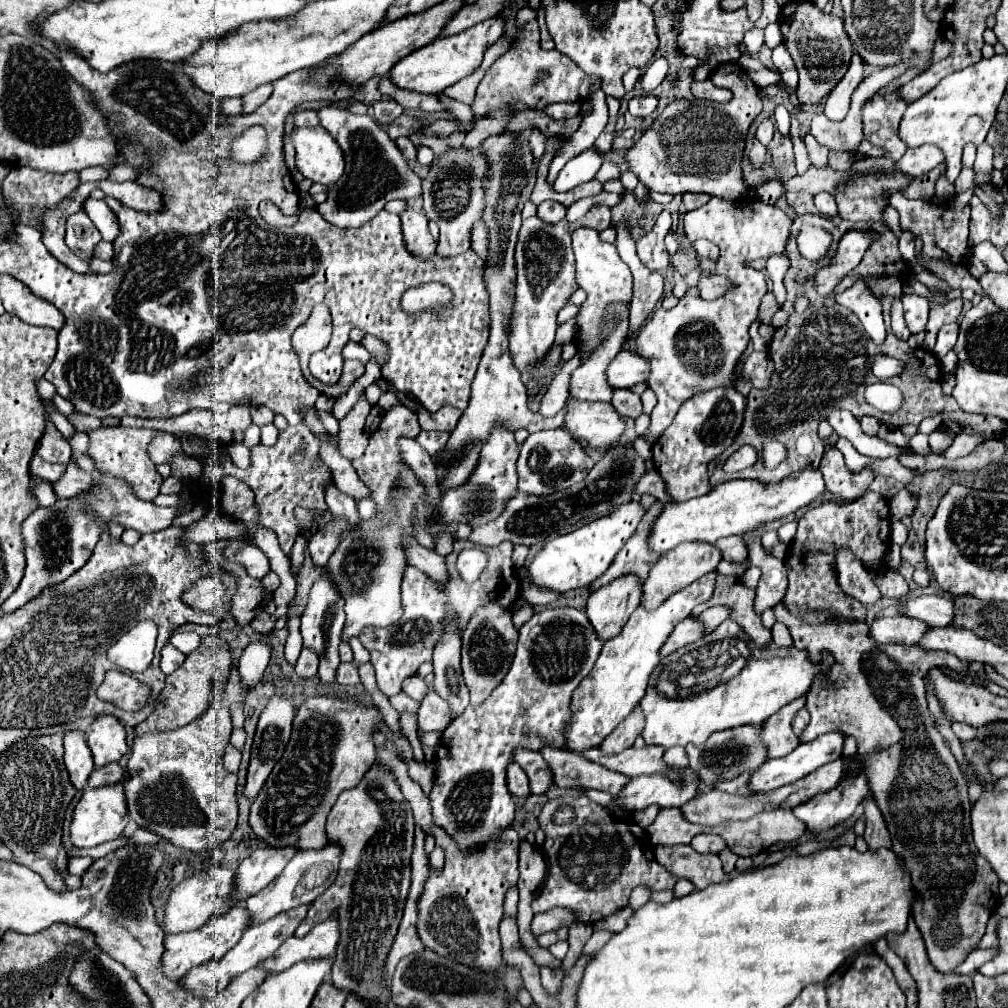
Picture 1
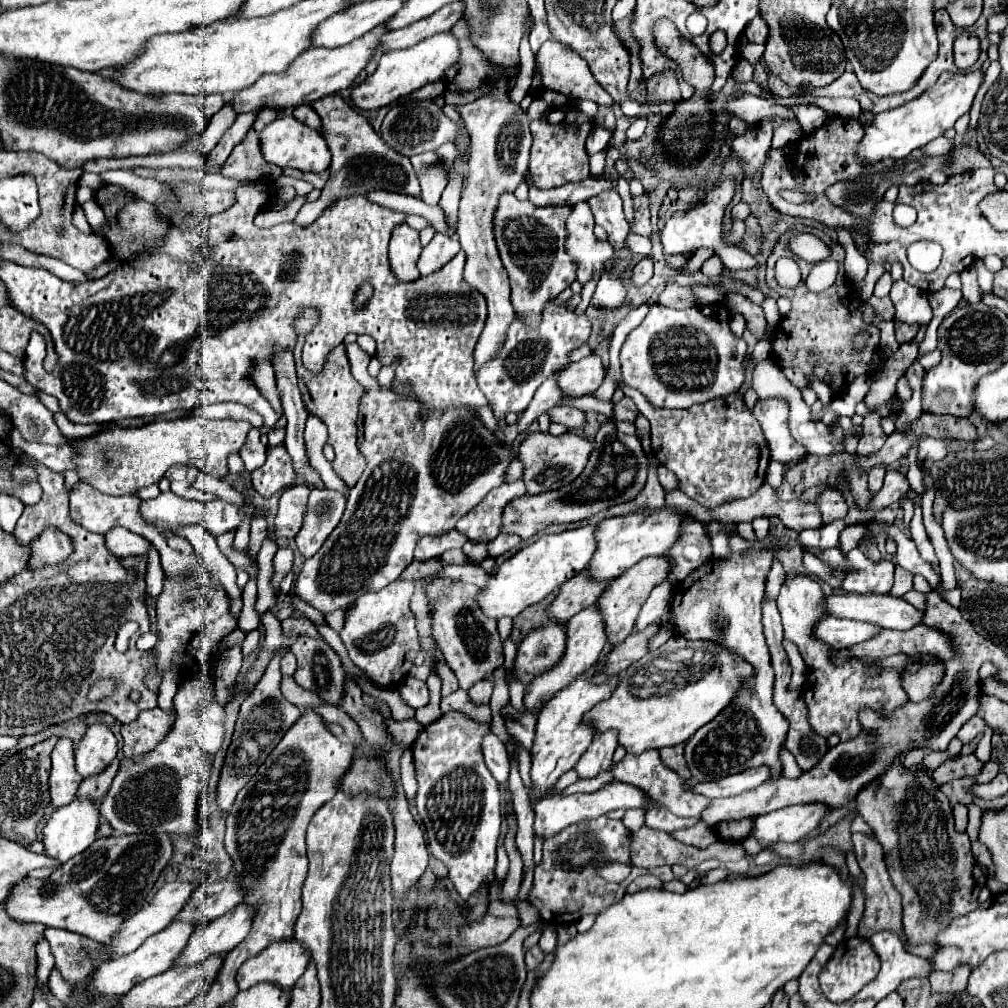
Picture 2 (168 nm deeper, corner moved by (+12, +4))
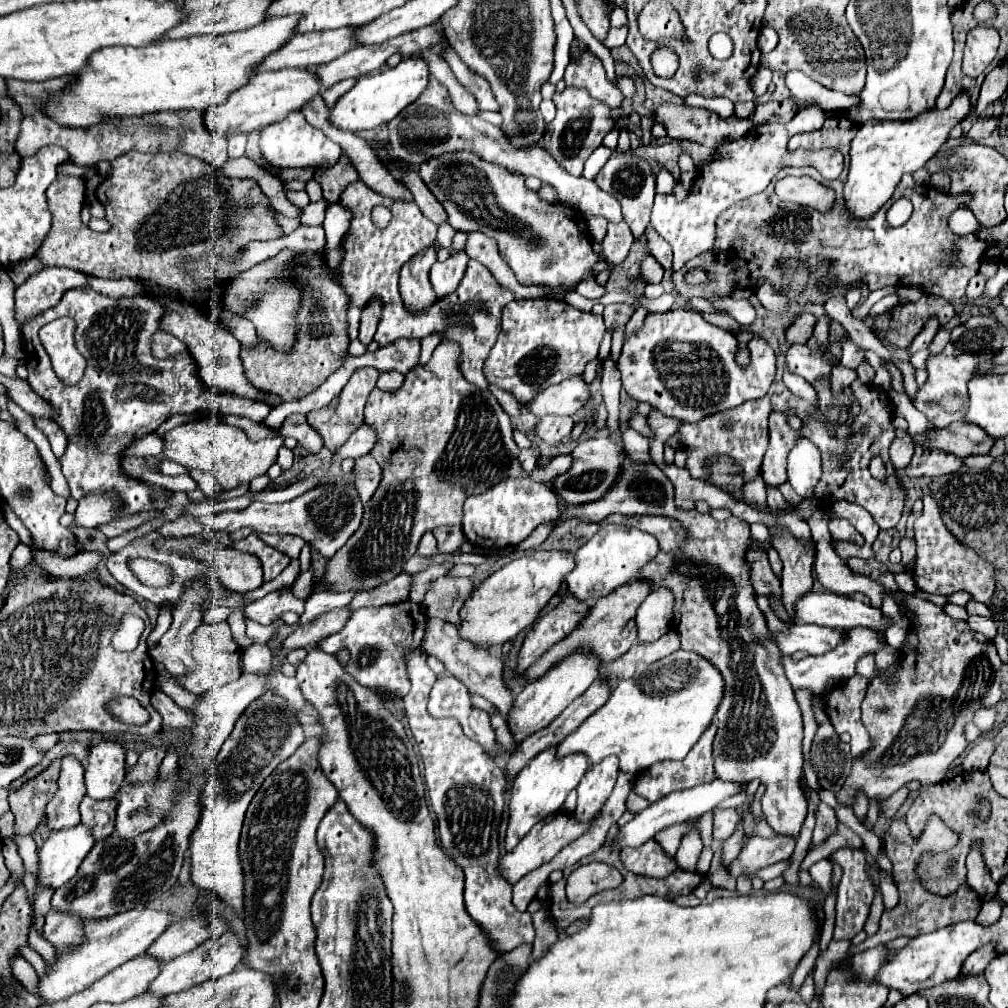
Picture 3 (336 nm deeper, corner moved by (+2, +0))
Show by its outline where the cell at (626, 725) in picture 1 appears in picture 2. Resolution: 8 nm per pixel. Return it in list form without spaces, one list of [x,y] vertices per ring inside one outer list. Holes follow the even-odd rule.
[[[605,732],[601,736],[595,736],[591,746],[585,750],[585,754],[579,758],[575,766],[577,776],[581,780],[589,780],[599,776],[601,772],[607,772],[615,748],[617,748],[617,732]]]

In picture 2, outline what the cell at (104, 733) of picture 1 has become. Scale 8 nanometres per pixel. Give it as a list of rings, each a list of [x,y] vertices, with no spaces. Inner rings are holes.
[[[105,724],[87,728],[79,748],[75,750],[75,768],[83,778],[101,774],[117,756],[117,738]]]

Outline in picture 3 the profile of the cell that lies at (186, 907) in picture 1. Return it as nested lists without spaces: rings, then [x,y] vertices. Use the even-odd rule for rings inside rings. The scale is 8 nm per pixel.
[[[133,908],[129,912],[105,920],[85,920],[87,942],[77,946],[73,952],[57,952],[59,962],[55,966],[49,966],[49,972],[43,978],[39,978],[41,996],[47,1002],[59,1002],[81,992],[83,988],[87,988],[91,982],[99,980],[107,972],[147,952],[147,948],[169,928],[171,922],[173,922],[171,912],[149,910],[149,908]]]

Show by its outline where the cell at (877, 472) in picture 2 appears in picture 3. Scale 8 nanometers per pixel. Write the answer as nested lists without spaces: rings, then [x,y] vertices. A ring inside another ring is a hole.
[[[905,436],[905,438],[893,440],[891,450],[889,450],[889,456],[891,456],[893,468],[895,468],[897,472],[903,470],[903,468],[911,462],[911,456],[913,456],[913,442],[911,442],[911,438]]]

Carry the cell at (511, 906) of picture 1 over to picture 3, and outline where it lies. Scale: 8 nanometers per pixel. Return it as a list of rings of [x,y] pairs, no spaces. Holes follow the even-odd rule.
[[[549,746],[543,752],[539,752],[531,762],[519,772],[515,778],[513,790],[511,790],[511,802],[509,802],[509,828],[505,838],[505,848],[511,852],[521,838],[547,814],[559,812],[567,794],[577,788],[581,776],[589,768],[589,760],[583,754],[571,754],[571,756],[557,756],[557,746]]]

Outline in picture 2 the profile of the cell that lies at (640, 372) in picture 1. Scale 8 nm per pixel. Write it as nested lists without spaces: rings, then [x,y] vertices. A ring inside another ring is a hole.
[[[591,354],[579,362],[567,364],[557,372],[557,386],[561,398],[581,398],[593,394],[603,382],[603,364],[597,354]]]

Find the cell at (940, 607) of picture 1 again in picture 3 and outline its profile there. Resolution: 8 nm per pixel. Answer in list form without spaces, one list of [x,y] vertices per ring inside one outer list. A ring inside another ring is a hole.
[[[809,592],[801,598],[797,598],[793,608],[795,608],[795,616],[801,622],[811,622],[811,624],[819,624],[819,626],[837,628],[837,630],[851,630],[857,626],[865,626],[875,632],[887,630],[887,618],[883,616],[883,612],[877,606],[867,604],[863,600],[843,596],[843,594],[835,594],[835,592]]]

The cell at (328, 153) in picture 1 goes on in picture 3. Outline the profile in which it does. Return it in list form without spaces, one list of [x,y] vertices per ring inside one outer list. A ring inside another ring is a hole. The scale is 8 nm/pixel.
[[[291,112],[285,120],[265,126],[261,130],[259,146],[263,158],[275,168],[329,168],[331,164],[337,164],[341,156],[339,144],[331,142],[327,136],[323,136],[323,132],[307,124],[301,112]]]

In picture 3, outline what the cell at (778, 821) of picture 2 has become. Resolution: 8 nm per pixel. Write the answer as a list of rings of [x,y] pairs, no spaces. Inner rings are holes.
[[[775,834],[773,838],[753,836],[741,850],[741,854],[729,864],[729,870],[735,878],[741,872],[753,874],[757,868],[765,868],[775,862],[787,860],[793,854],[793,846],[795,840],[791,836],[779,836],[779,834]]]

